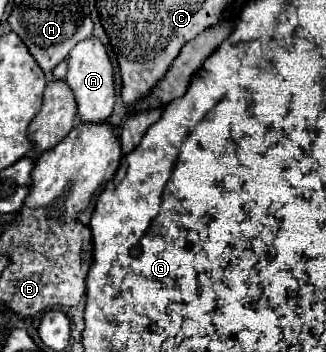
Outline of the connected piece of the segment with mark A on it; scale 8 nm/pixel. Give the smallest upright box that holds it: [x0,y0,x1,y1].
[66,36,116,122]

